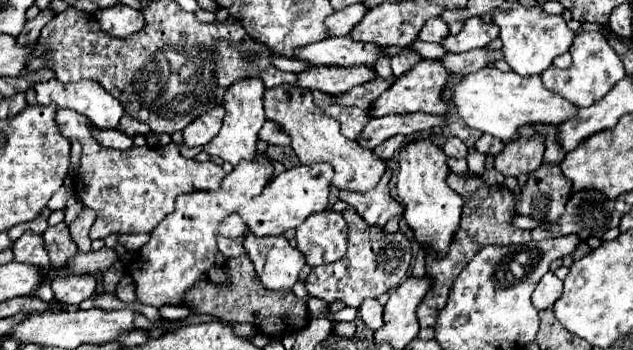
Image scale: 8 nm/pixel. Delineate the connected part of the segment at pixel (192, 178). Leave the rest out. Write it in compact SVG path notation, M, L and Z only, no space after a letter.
M59 109L55 121L69 141L77 139L83 147L81 169L75 177L75 195L85 207L91 207L97 213L89 233L91 239L105 239L111 233L151 233L173 211L179 195L191 191L215 191L225 177L221 165L185 159L177 143L115 151L97 143L93 125L81 113Z

